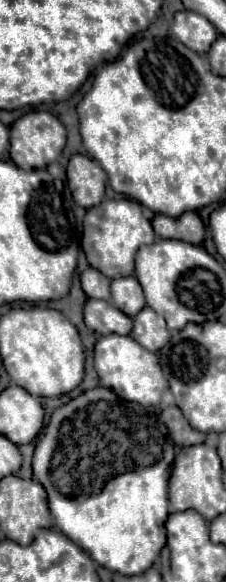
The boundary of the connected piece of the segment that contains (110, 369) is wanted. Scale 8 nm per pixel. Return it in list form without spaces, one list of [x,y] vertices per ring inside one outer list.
[[[105,335],[95,343],[95,371],[103,387],[113,389],[121,399],[135,401],[145,407],[159,405],[163,391],[169,387],[167,379],[161,371],[159,359],[155,353],[143,349],[133,337],[129,335]]]

